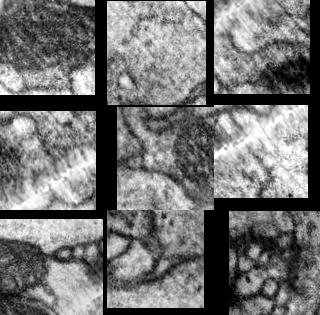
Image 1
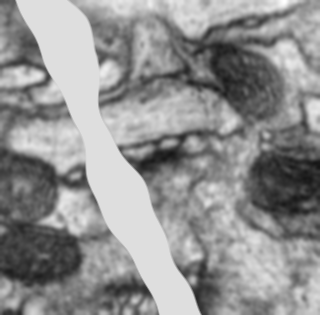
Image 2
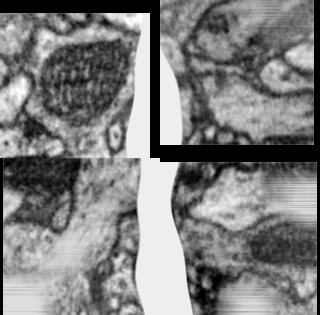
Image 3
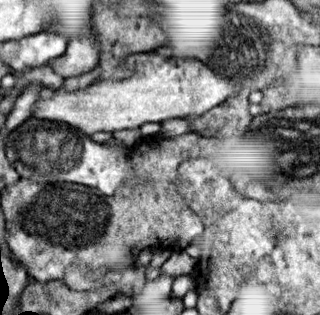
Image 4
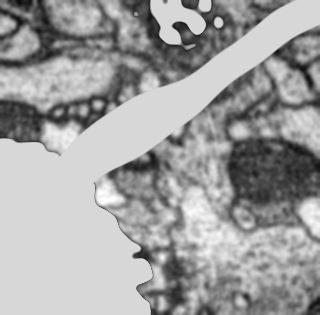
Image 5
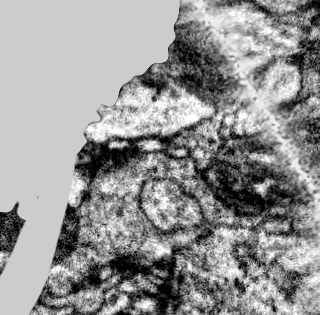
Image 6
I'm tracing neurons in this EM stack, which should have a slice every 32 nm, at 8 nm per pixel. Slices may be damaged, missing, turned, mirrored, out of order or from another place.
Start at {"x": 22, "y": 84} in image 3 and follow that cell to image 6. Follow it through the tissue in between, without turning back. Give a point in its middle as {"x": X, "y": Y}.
{"x": 283, "y": 84}

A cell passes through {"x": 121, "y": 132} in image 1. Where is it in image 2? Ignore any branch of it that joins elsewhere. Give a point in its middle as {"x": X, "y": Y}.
{"x": 153, "y": 49}

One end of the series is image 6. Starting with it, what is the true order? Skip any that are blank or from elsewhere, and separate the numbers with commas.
6, 4, 2, 1, 5, 3

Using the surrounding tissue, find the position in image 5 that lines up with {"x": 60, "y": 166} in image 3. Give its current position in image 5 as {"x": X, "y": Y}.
{"x": 251, "y": 168}

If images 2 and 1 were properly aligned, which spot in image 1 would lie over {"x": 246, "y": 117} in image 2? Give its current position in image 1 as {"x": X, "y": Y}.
{"x": 205, "y": 197}

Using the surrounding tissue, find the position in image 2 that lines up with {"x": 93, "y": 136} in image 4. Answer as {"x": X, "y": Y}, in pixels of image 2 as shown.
{"x": 65, "y": 178}

